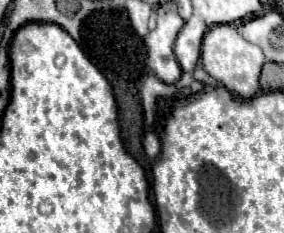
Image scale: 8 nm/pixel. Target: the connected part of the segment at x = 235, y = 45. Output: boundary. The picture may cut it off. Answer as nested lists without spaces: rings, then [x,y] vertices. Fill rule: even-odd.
[[[220,23],[214,25],[202,39],[202,51],[200,51],[200,59],[202,65],[206,69],[208,75],[212,75],[216,81],[220,81],[226,89],[230,89],[232,93],[236,93],[238,97],[252,97],[260,91],[258,85],[258,77],[260,77],[260,69],[264,65],[264,55],[260,51],[260,47],[248,43],[234,25],[230,23]]]

